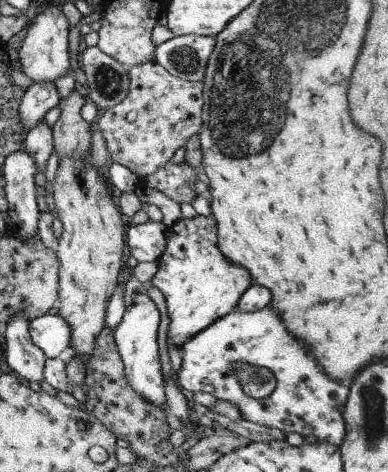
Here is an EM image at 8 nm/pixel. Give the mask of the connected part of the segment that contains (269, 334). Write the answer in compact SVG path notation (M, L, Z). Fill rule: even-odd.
M262 307L254 312L246 312L235 308L225 317L218 318L189 338L180 348L182 356L181 369L176 372L175 380L189 397L197 392L208 392L218 401L228 401L238 409L245 409L242 418L254 424L264 425L282 432L298 432L303 438L316 436L320 442L326 441L339 447L346 436L345 420L342 407L349 395L348 386L344 382L332 380L324 374L324 370L316 364L310 350L296 340L284 326L282 318L272 308ZM256 384L264 390L263 399L250 399L250 386Z

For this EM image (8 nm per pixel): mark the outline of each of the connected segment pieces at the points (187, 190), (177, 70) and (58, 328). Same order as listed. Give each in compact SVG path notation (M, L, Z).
M169 162L160 170L141 180L142 186L156 188L177 203L190 203L192 198L200 196L194 192L196 169L183 162L175 165Z
M174 36L155 48L154 60L172 76L183 81L200 82L214 47L214 37Z
M46 314L30 322L29 333L34 344L46 355L56 359L71 344L71 328L62 315Z

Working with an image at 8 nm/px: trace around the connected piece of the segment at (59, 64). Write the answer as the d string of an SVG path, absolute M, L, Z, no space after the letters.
M47 2L46 7L42 7L28 24L28 29L24 32L26 37L22 41L19 50L19 63L22 72L34 82L54 83L56 78L65 74L71 74L70 52L68 51L68 19L62 13L62 6L57 6L54 2Z

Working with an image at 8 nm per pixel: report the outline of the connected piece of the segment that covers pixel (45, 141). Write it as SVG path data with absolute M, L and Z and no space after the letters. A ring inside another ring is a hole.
M44 119L39 120L24 136L24 150L36 161L37 167L44 172L53 147L53 128Z

